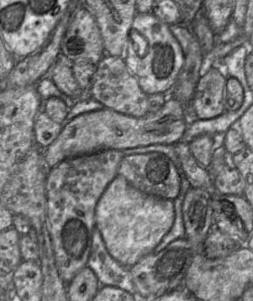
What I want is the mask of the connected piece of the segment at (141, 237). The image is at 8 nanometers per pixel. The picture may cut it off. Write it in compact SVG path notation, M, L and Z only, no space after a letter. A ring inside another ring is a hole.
M118 174L99 198L94 220L108 253L123 266L131 267L144 256L153 253L171 229L174 218L173 200L146 194Z

